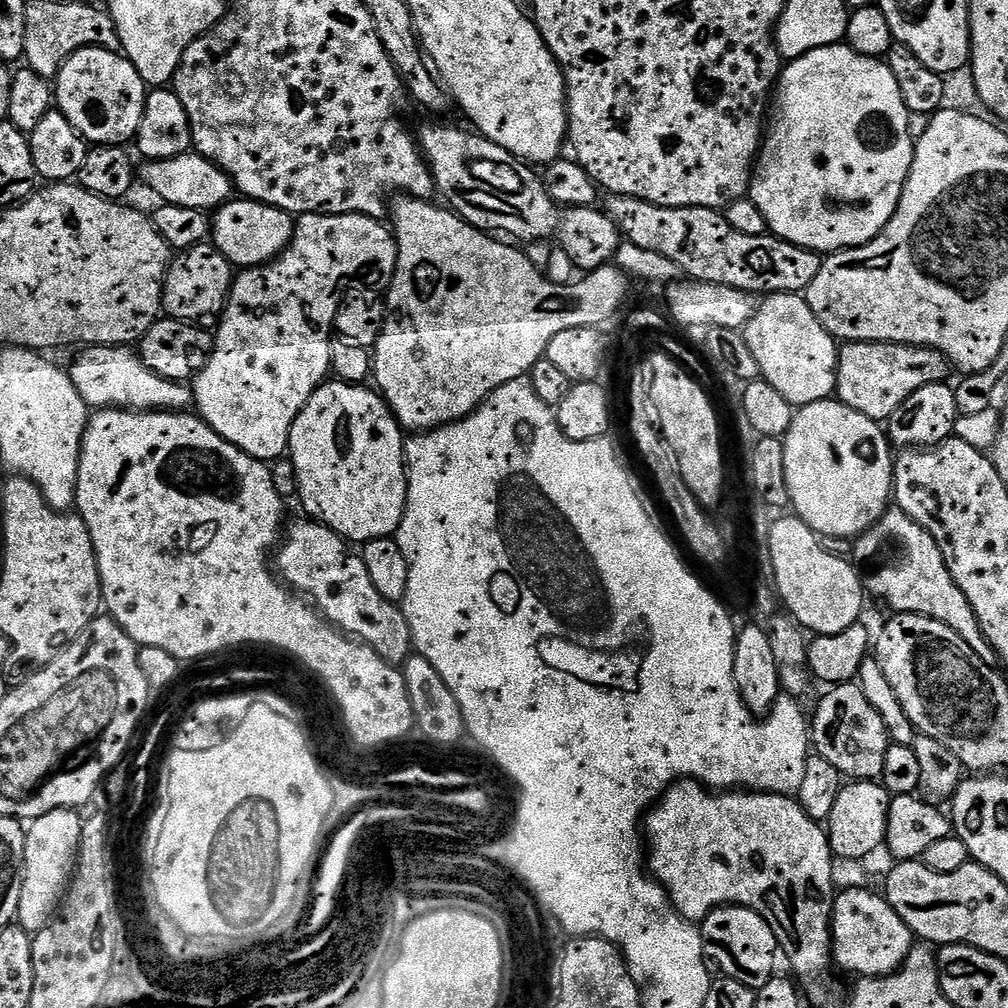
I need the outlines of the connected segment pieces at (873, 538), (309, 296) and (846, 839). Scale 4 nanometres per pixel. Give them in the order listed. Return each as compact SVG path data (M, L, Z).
M889 507L887 512L860 536L855 537L850 559L856 565L864 591L869 597L885 600L893 613L916 612L929 616L954 630L982 662L995 665L998 657L990 642L982 634L982 626L966 602L966 594L958 590L938 542L918 522L914 522L900 508Z
M305 212L296 220L296 229L292 235L292 241L288 244L288 249L282 255L271 260L269 264L261 264L258 268L245 268L232 281L232 290L228 293L228 303L225 304L223 312L218 317L218 323L214 328L214 343L212 353L206 362L206 366L201 372L197 372L194 377L194 408L200 419L205 420L210 427L215 430L226 442L238 446L246 454L250 454L256 460L273 462L288 450L288 439L290 430L302 414L306 402L320 389L320 385L329 379L332 371L332 359L330 350L334 339L334 325L336 315L340 309L340 303L348 295L353 287L352 279L360 275L359 283L364 286L380 286L391 281L396 269L396 238L391 231L384 229L385 225L378 220L371 220L369 216L359 216L358 214L338 214L337 216L323 216L321 212Z
M857 780L841 787L838 802L834 802L834 810L830 810L830 818L826 821L833 857L864 862L871 852L876 852L879 848L881 851L888 825L889 799L890 793L879 782Z

